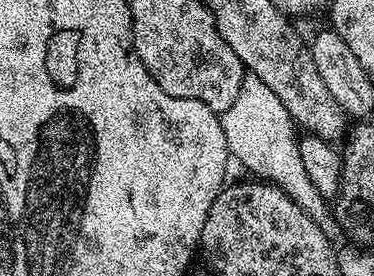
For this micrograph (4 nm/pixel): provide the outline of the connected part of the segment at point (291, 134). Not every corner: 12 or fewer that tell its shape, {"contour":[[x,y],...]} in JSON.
{"contour":[[244,75],[222,112],[228,153],[344,239],[328,197],[305,174],[295,120]]}

